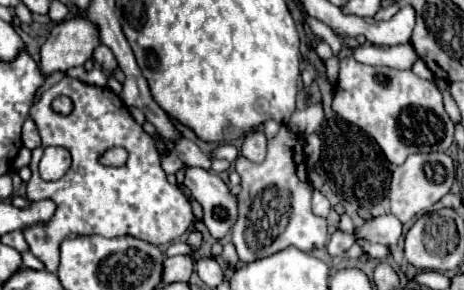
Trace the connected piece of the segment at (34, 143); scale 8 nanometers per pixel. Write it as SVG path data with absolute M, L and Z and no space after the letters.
M27 119L23 125L23 145L27 149L39 147L39 131L37 131L37 125L33 123L33 119Z

